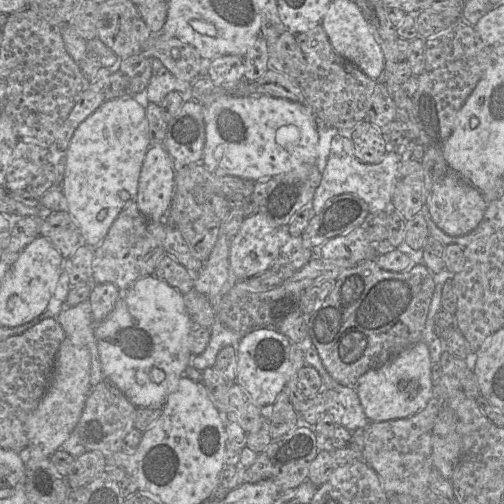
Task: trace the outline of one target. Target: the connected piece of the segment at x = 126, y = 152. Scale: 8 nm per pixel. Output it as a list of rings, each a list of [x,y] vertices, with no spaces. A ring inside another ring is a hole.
[[[140,96],[106,100],[76,128],[65,153],[61,190],[65,209],[77,222],[84,244],[98,246],[122,209],[136,200],[140,172],[149,147],[146,109]]]

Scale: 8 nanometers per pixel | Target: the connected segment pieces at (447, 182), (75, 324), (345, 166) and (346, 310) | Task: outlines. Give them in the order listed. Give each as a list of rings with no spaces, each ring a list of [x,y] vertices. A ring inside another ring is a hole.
[[[453,172],[441,178],[430,192],[425,210],[435,225],[449,236],[462,236],[481,222],[487,202],[481,191]]]
[[[88,299],[73,307],[63,307],[57,313],[56,320],[63,328],[66,338],[70,338],[77,346],[81,346],[83,341],[91,341],[91,337],[95,337],[95,323]]]
[[[336,134],[331,140],[326,166],[311,201],[314,212],[318,213],[329,199],[340,194],[356,195],[367,204],[370,214],[391,210],[393,189],[400,162],[397,153],[389,151],[380,163],[363,163],[355,157],[353,143],[348,135]]]
[[[376,258],[367,259],[353,267],[341,272],[335,279],[333,289],[323,300],[318,309],[310,314],[308,319],[308,334],[312,341],[313,346],[318,352],[322,364],[329,375],[339,384],[349,387],[355,387],[358,379],[367,371],[377,368],[390,360],[395,355],[411,347],[417,342],[422,340],[422,334],[425,327],[425,322],[431,303],[432,295],[435,289],[434,275],[429,269],[419,260],[415,260],[413,264],[405,271],[392,272],[384,270],[377,264]]]

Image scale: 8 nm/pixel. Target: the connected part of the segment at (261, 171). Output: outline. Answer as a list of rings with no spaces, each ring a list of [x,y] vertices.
[[[222,95],[204,106],[205,146],[201,163],[217,176],[232,175],[253,183],[291,171],[309,171],[315,166],[319,127],[303,103],[269,95]]]

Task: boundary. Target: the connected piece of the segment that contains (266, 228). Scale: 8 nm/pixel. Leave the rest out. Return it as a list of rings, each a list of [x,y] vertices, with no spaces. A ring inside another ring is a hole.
[[[259,212],[244,218],[229,249],[230,268],[238,281],[259,275],[274,263],[280,254],[277,228]]]

